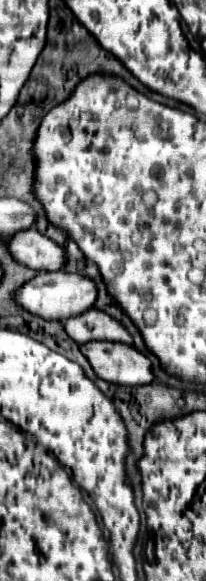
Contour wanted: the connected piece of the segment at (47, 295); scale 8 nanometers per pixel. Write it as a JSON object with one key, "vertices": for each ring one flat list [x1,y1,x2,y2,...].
{"vertices":[[38,272,36,278,32,278,30,282,26,282,18,294,16,300,22,308,26,308,28,312,46,318,46,320,68,320,72,316,84,314,86,310,90,310,94,306,98,298,98,288,94,284,94,280,86,274,72,274,72,272]]}

